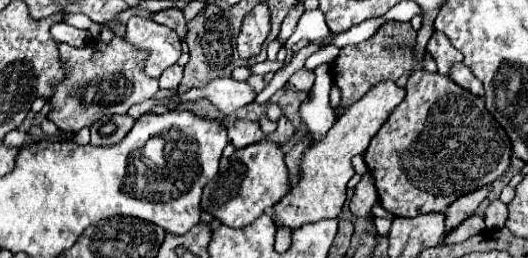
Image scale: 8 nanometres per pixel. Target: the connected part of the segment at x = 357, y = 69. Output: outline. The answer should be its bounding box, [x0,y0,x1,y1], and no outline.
[330,21,416,115]

